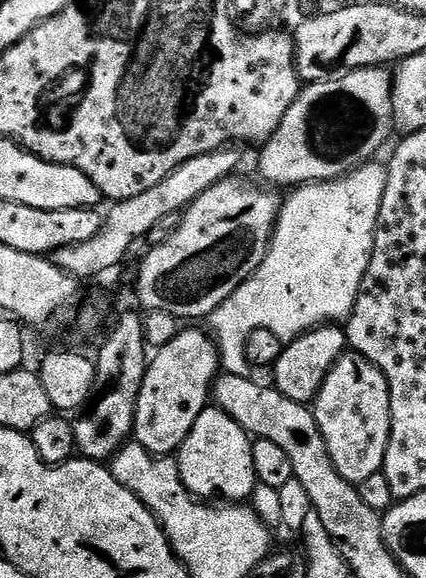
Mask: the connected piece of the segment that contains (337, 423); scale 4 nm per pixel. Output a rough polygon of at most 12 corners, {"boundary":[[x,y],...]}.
{"boundary":[[353,350],[312,411],[340,478],[382,470],[390,441],[384,374]]}

